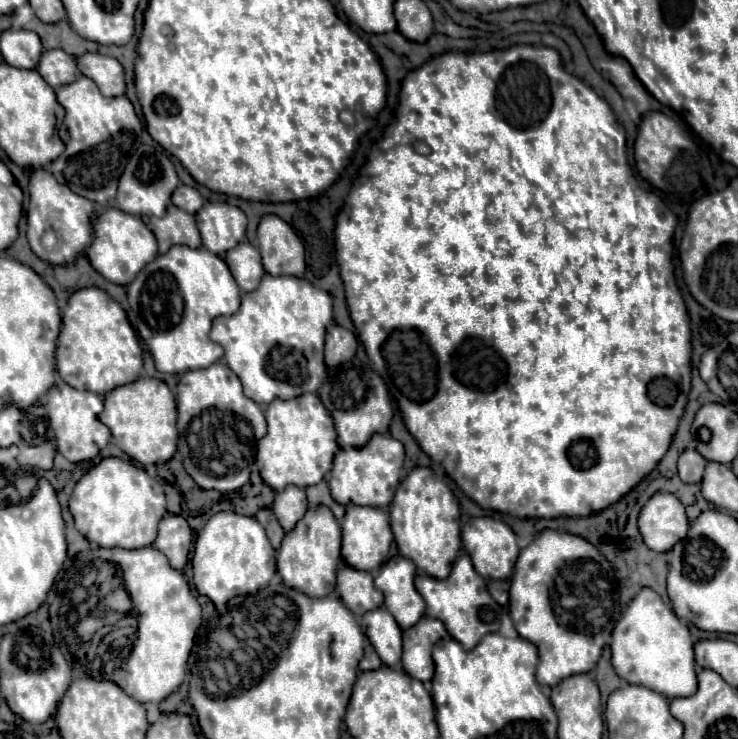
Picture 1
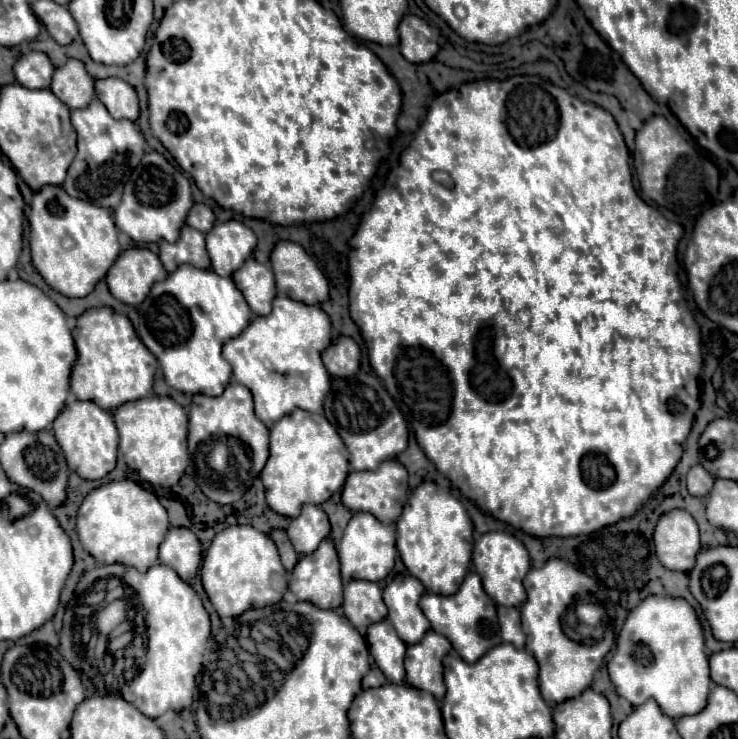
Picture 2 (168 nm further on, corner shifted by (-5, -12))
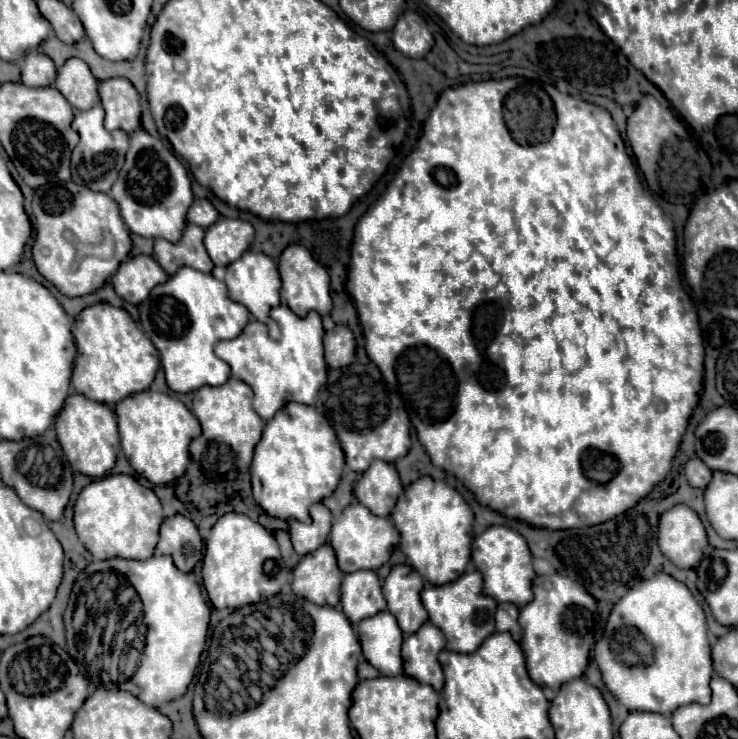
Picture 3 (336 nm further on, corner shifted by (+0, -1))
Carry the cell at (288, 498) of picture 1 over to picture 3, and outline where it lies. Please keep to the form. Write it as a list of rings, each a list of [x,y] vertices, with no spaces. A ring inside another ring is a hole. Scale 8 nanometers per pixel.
[[[314,503],[310,507],[310,523],[302,523],[302,521],[288,521],[290,523],[290,537],[292,537],[292,545],[294,551],[298,555],[310,553],[312,549],[318,549],[320,545],[326,543],[328,533],[330,533],[330,525],[332,525],[332,513],[324,503]]]

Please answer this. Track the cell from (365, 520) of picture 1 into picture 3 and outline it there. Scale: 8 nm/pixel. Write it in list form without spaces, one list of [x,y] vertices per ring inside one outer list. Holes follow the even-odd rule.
[[[360,503],[348,505],[340,517],[334,519],[332,531],[330,531],[330,545],[336,551],[338,567],[342,573],[354,573],[360,569],[378,569],[382,567],[390,557],[394,547],[398,545],[400,535],[396,533],[396,527],[388,517],[376,517],[368,511],[368,507]]]

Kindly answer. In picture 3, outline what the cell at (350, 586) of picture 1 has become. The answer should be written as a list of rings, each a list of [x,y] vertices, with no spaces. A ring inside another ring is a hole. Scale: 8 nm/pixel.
[[[374,571],[348,573],[342,581],[340,605],[352,623],[362,621],[364,617],[372,617],[372,613],[384,611],[386,605],[378,575]]]

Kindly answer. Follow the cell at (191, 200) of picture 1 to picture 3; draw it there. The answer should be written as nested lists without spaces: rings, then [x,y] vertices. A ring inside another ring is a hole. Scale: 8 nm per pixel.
[[[194,199],[192,207],[188,209],[188,221],[190,223],[206,229],[216,219],[218,219],[218,211],[212,207],[212,203],[208,199]]]

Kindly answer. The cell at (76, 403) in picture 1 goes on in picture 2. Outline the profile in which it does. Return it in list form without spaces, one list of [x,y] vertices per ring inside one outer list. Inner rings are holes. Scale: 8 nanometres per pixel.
[[[81,400],[67,404],[65,410],[55,418],[53,432],[55,432],[55,440],[59,442],[65,454],[69,468],[77,472],[81,478],[99,480],[115,468],[117,444],[119,444],[117,428],[115,428],[113,416],[107,410],[99,408],[97,404],[81,402]]]

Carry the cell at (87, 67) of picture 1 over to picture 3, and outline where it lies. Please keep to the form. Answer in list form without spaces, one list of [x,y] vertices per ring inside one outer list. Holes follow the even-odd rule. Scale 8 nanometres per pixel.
[[[104,79],[98,85],[98,93],[106,111],[104,125],[108,129],[124,129],[130,133],[140,125],[140,95],[128,79]]]

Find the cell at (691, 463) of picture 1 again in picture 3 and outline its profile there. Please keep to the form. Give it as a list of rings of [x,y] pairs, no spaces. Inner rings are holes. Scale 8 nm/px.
[[[698,457],[688,459],[688,463],[684,465],[684,473],[686,473],[688,483],[692,487],[698,487],[698,489],[704,489],[708,485],[708,481],[712,479],[712,471]]]

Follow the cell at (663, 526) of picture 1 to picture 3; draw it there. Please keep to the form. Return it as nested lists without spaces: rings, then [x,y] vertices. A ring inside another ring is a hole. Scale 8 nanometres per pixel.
[[[674,505],[660,515],[658,545],[676,567],[696,567],[708,545],[700,517],[686,505]]]

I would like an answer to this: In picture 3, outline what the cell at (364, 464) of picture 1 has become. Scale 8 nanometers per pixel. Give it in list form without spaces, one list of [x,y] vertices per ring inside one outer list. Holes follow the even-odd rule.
[[[372,461],[372,465],[354,483],[354,495],[362,505],[380,517],[392,513],[396,497],[402,493],[402,483],[398,471],[392,463]]]

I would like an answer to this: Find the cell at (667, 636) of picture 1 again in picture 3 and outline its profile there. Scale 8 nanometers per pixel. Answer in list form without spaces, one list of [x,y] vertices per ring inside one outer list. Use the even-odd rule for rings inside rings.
[[[658,573],[656,577],[642,581],[634,585],[612,609],[606,629],[620,629],[620,627],[636,627],[640,633],[648,639],[648,643],[654,647],[654,661],[650,665],[624,665],[616,659],[614,653],[607,647],[595,646],[595,660],[602,671],[604,683],[608,681],[608,689],[616,695],[616,699],[630,711],[644,709],[654,713],[670,715],[680,705],[688,703],[702,703],[706,705],[710,701],[710,677],[712,677],[712,659],[710,659],[710,643],[706,637],[706,617],[702,607],[696,603],[690,589],[676,581],[674,577],[666,573]]]

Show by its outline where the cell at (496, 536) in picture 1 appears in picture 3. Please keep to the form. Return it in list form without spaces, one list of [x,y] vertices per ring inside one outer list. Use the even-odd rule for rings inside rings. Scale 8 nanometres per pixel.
[[[492,525],[480,533],[472,543],[472,561],[484,577],[484,593],[498,601],[508,601],[514,605],[526,605],[532,599],[532,553],[526,545],[526,539],[504,525]]]

